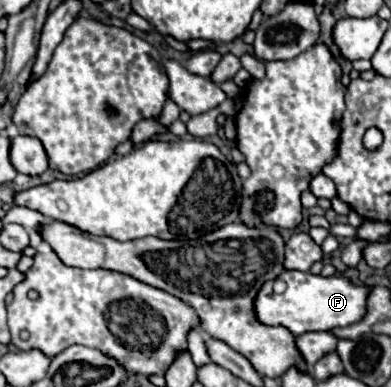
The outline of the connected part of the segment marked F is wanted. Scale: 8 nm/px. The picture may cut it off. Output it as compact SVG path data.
M285 270L281 280L287 284L283 294L275 294L271 282L265 282L257 296L257 318L269 326L285 326L291 334L299 336L305 332L327 332L355 324L367 314L367 296L371 286L355 284L345 276L315 276L311 272Z

